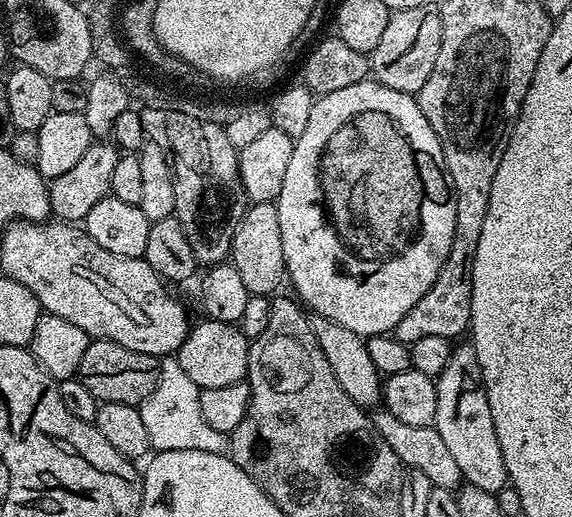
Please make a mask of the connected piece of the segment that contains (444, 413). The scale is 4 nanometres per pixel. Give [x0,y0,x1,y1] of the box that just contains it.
[434,341,509,496]

